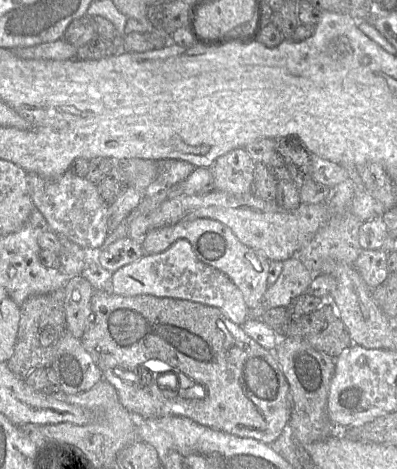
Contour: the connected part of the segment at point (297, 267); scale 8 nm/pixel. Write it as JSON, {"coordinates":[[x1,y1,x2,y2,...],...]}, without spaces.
{"coordinates":[[297,256,283,263,282,272,277,281,268,286,261,304,265,309,288,307,291,301,306,293,314,274,309,271]]}

